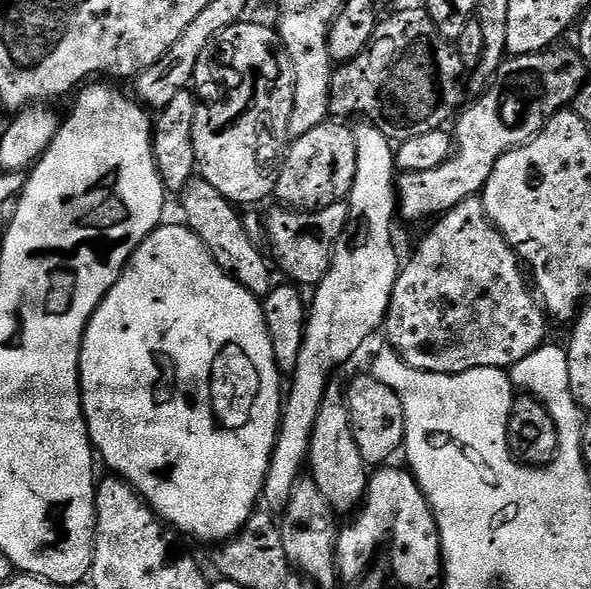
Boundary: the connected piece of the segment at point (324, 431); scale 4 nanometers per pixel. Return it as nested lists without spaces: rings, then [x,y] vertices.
[[[329,383],[324,401],[318,410],[318,418],[314,418],[314,430],[310,438],[306,464],[310,469],[311,480],[318,486],[318,490],[322,490],[322,494],[326,494],[326,502],[330,502],[332,509],[340,514],[343,512],[352,514],[364,502],[364,492],[368,488],[370,479],[370,468],[360,457],[358,442],[354,438],[352,419],[346,403],[345,385],[336,383]]]

